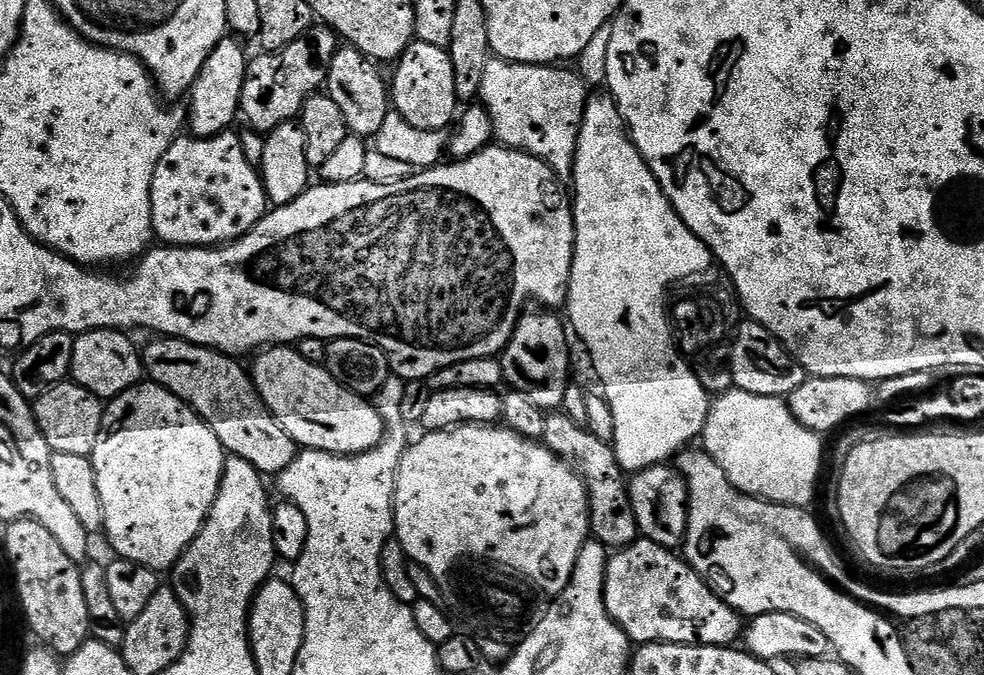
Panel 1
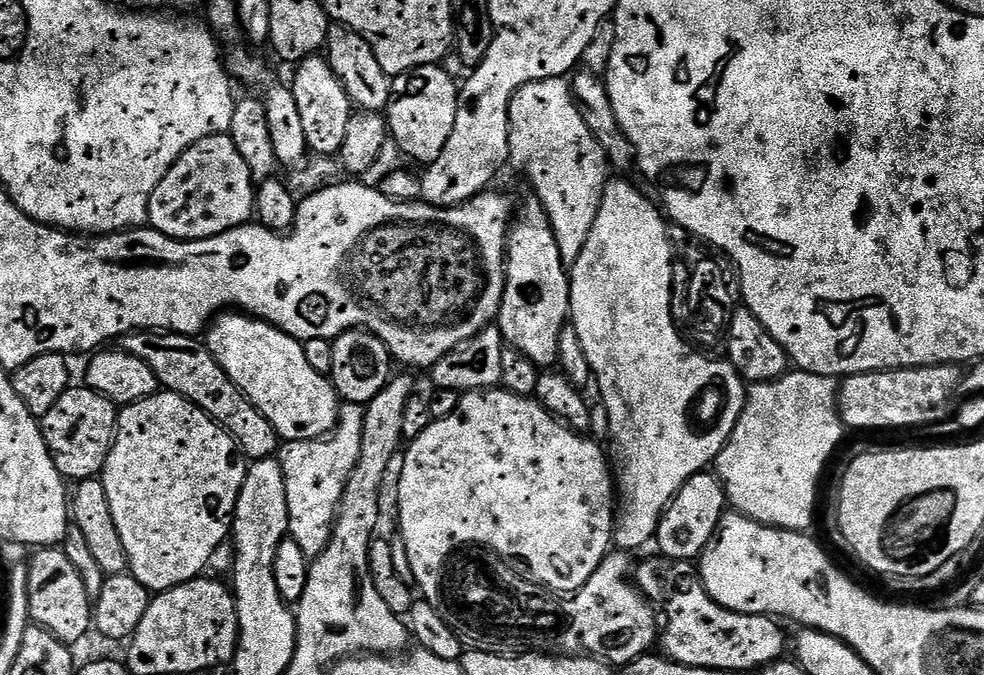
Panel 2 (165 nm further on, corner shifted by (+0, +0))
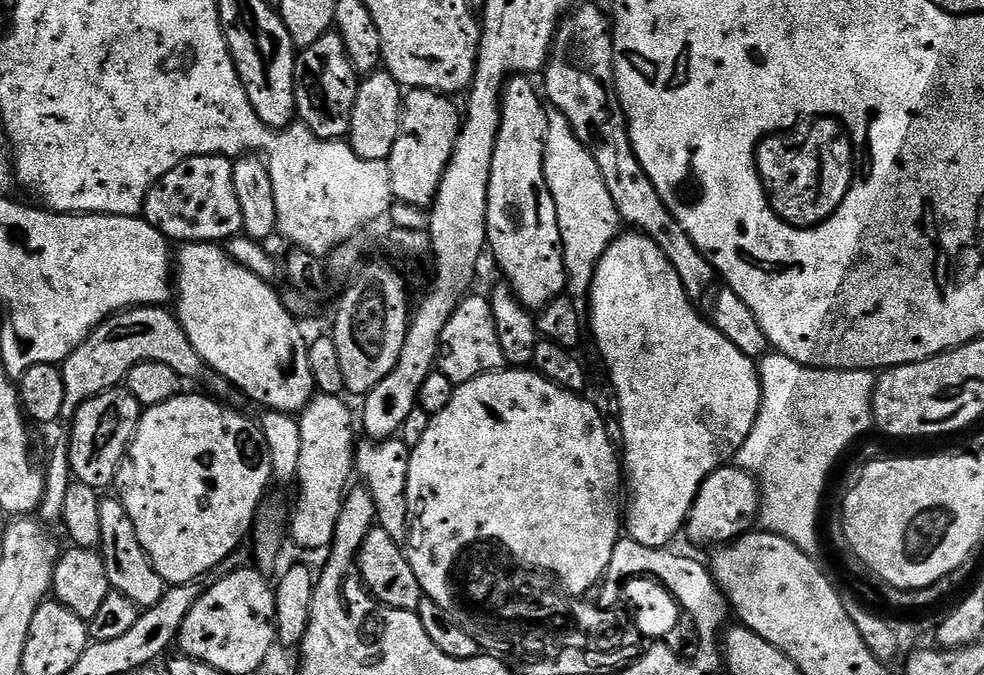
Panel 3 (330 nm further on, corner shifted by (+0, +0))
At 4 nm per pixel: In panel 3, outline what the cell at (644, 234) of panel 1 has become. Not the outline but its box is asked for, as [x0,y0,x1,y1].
[586,230,760,548]

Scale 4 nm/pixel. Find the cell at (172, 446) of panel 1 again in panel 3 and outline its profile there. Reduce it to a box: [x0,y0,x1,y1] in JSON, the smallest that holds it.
[118,394,274,585]

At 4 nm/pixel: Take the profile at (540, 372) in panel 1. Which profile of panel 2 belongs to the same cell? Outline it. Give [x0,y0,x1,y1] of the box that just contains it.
[498,198,570,366]

